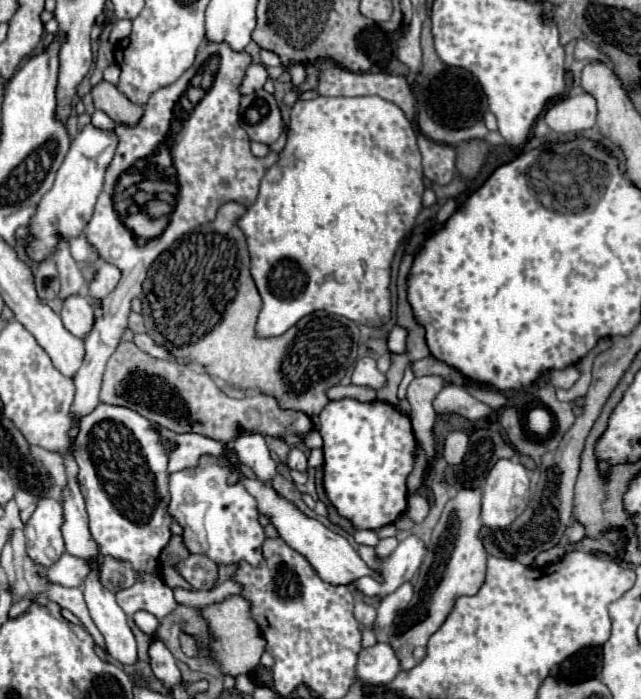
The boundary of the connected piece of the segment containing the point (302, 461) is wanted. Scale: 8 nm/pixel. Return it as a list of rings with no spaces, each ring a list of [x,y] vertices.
[[[292,448],[290,454],[288,454],[288,468],[292,470],[300,470],[300,472],[306,472],[308,464],[306,464],[306,456],[300,448]]]

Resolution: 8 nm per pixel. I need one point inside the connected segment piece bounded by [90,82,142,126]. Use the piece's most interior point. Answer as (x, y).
(108, 98)

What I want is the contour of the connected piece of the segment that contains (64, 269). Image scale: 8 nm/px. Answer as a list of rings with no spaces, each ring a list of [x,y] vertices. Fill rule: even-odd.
[[[60,238],[54,252],[50,254],[50,260],[56,264],[58,268],[58,278],[60,278],[60,298],[64,300],[66,296],[70,296],[70,292],[82,292],[84,290],[84,274],[80,272],[78,264],[74,262],[74,258],[70,256],[70,246],[68,240]]]

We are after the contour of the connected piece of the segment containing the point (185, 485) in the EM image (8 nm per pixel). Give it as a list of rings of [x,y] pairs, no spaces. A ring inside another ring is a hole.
[[[206,456],[206,460],[202,460],[202,468],[194,468],[194,472],[174,472],[170,476],[170,494],[170,514],[184,528],[184,542],[192,554],[206,554],[218,564],[238,564],[240,560],[246,560],[252,566],[260,564],[262,542],[266,540],[266,534],[258,524],[258,506],[254,504],[254,498],[246,492],[246,488],[242,488],[242,484],[226,484],[226,472],[218,468],[216,460],[210,460],[210,456]]]

